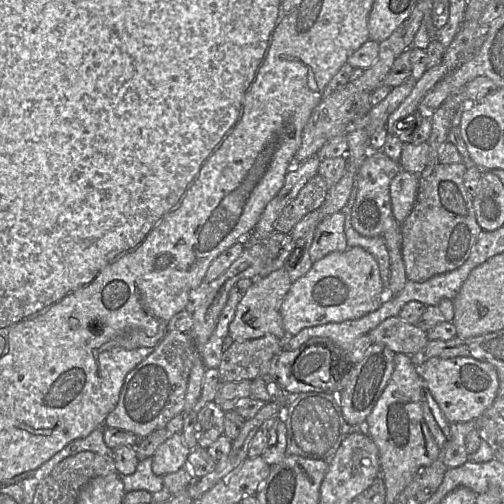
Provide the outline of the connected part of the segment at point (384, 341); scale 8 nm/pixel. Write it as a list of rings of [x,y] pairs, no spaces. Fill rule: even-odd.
[[[399,316],[386,319],[368,335],[373,345],[386,346],[396,354],[413,355],[429,342],[427,332]]]

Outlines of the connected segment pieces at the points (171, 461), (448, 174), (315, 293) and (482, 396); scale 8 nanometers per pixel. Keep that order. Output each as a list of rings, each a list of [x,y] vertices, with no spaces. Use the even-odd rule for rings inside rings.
[[[174,434],[156,449],[151,457],[151,469],[160,477],[177,472],[186,465],[189,453],[182,435]]]
[[[464,162],[454,164],[438,163],[426,168],[419,175],[417,198],[408,217],[400,224],[402,235],[401,252],[408,281],[424,282],[436,275],[453,271],[462,266],[471,254],[482,228],[479,226],[471,196],[464,186],[467,171]]]
[[[348,247],[343,252],[332,252],[314,262],[304,276],[292,282],[280,306],[283,327],[287,336],[294,336],[304,328],[356,320],[380,308],[385,297],[386,289],[376,259],[362,247]]]
[[[472,357],[431,358],[419,370],[425,387],[449,423],[475,421],[493,403],[499,388],[495,368]]]

